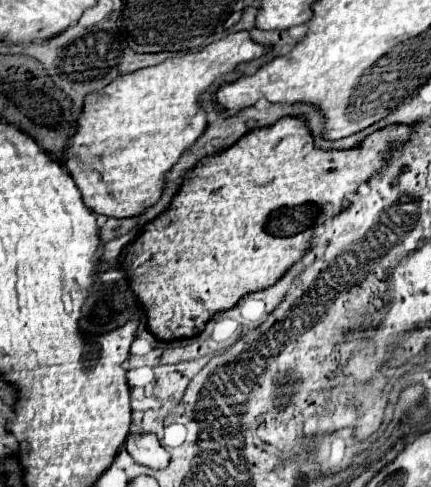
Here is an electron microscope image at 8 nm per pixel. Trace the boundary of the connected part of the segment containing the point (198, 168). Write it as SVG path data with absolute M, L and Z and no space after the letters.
M282 118L278 120L274 126L268 126L268 128L258 128L258 130L250 130L248 134L244 134L236 144L232 144L230 148L214 154L214 156L208 156L208 158L202 158L190 172L186 172L184 176L184 182L182 186L178 188L178 192L174 194L170 206L160 214L156 216L154 220L150 220L138 234L138 238L130 244L126 244L126 248L122 250L120 254L120 270L126 274L128 282L130 282L130 288L138 300L138 304L146 310L146 328L148 332L156 338L156 340L164 340L164 342L172 342L172 340L180 340L180 338L192 338L192 336L198 336L206 322L216 314L216 312L222 312L222 310L230 310L232 306L236 306L236 302L250 294L250 292L258 292L258 290L264 290L268 286L272 286L294 262L298 262L306 252L308 252L308 244L312 240L312 226L318 224L318 222L326 222L328 218L336 216L342 206L346 204L346 196L348 194L354 194L356 188L364 182L368 182L368 178L372 174L376 174L382 164L384 164L384 156L390 148L394 146L402 146L406 140L408 140L408 126L390 126L390 128L384 128L384 130L376 130L374 134L370 134L362 146L354 148L354 150L330 150L330 152L324 152L324 150L318 150L314 148L314 138L308 130L308 124L302 120L302 118Z

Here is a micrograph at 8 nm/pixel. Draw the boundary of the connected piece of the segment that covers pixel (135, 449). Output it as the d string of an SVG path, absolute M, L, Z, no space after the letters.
M128 434L126 450L136 462L154 470L164 468L170 462L168 452L162 448L156 434Z

